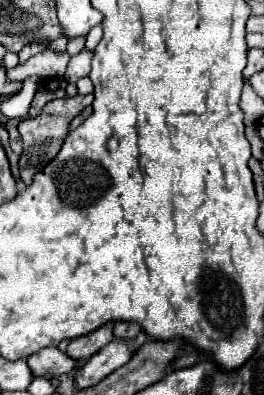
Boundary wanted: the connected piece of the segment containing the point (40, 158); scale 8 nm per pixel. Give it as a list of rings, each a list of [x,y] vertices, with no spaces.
[[[77,94],[75,98],[61,98],[61,100],[51,100],[43,106],[41,114],[31,118],[31,120],[21,120],[19,122],[19,132],[23,138],[23,154],[19,158],[19,170],[21,170],[21,180],[25,184],[31,184],[33,176],[51,160],[57,156],[57,152],[61,150],[63,140],[69,134],[69,122],[85,108],[85,96]]]

